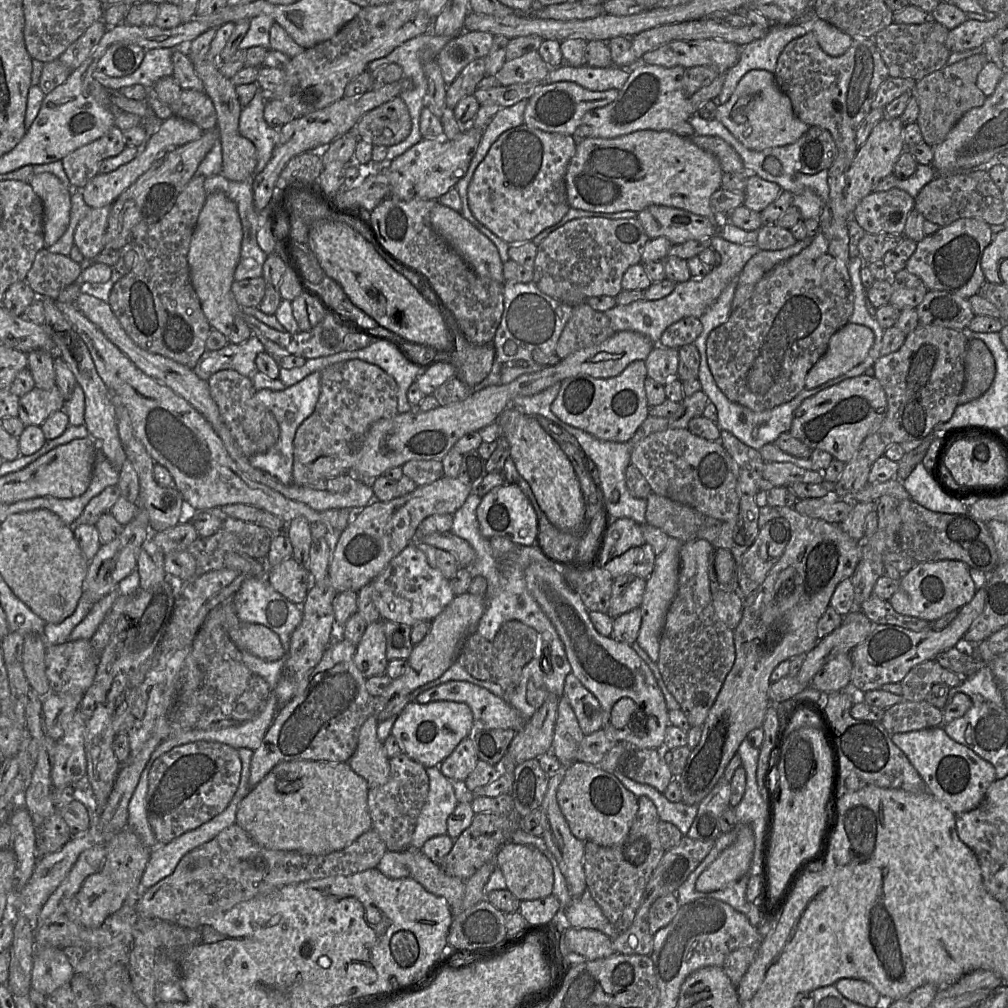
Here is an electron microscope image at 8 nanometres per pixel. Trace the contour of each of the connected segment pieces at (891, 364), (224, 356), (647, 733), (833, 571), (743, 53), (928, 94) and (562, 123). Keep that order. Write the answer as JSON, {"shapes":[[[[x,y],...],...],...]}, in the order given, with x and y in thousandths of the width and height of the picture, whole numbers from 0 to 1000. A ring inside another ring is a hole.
{"shapes":[[[[912,320],[906,329],[899,332],[892,347],[871,355],[866,362],[867,374],[878,389],[880,409],[873,423],[856,437],[848,452],[838,460],[837,466],[827,480],[826,490],[830,493],[838,493],[851,488],[861,479],[861,471],[867,458],[877,452],[881,442],[887,439],[916,437],[926,429],[929,422],[942,417],[956,383],[956,351],[959,340],[960,336],[956,328]]],[[[250,331],[238,341],[226,340],[221,345],[203,347],[195,358],[191,368],[198,376],[205,378],[218,367],[232,367],[237,371],[250,374],[256,369],[253,361],[254,353],[263,348],[260,339]]],[[[528,558],[521,564],[521,576],[525,587],[559,637],[567,668],[593,693],[598,706],[597,723],[602,730],[626,743],[658,744],[661,722],[667,718],[660,692],[644,661],[624,639],[614,637],[606,631],[600,632],[590,624],[578,596],[562,577],[559,565],[551,560],[537,561]],[[616,692],[627,693],[631,698],[631,705],[620,722],[611,723],[605,718],[605,706]]],[[[769,503],[769,505],[774,513],[783,519],[784,536],[758,576],[738,593],[735,615],[727,625],[728,659],[702,706],[696,720],[694,736],[686,744],[678,766],[670,771],[676,784],[677,797],[681,799],[693,799],[717,770],[742,727],[756,721],[760,704],[766,698],[763,692],[766,666],[776,656],[793,649],[800,649],[808,643],[812,637],[811,618],[822,601],[829,581],[835,575],[844,573],[854,554],[854,539],[843,534],[831,520],[796,511],[787,503]]],[[[802,17],[792,21],[790,24],[765,24],[763,33],[757,38],[748,40],[743,44],[736,46],[731,63],[719,72],[719,80],[713,93],[715,103],[720,102],[729,90],[733,80],[744,69],[760,69],[768,73],[772,58],[779,46],[786,40],[799,35],[804,30]]],[[[973,52],[938,64],[909,81],[905,96],[909,97],[912,105],[909,122],[918,143],[923,146],[933,143],[956,113],[976,102],[978,96],[969,87],[968,79],[979,62],[977,52]]],[[[565,80],[543,82],[525,97],[520,110],[520,123],[541,131],[568,134],[581,111],[605,103],[613,93],[612,88],[586,90]]]]}

